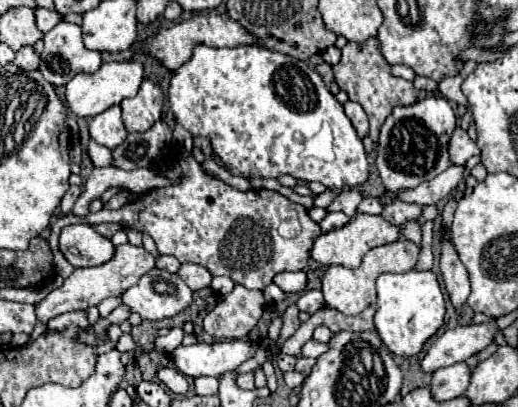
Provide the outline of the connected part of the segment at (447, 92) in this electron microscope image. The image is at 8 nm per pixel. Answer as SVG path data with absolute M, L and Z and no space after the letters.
M466 61L460 73L450 75L450 77L444 77L444 79L438 83L438 91L440 91L448 101L466 105L466 97L464 97L462 91L460 91L460 83L462 83L462 81L464 81L476 67L478 67L476 61Z

